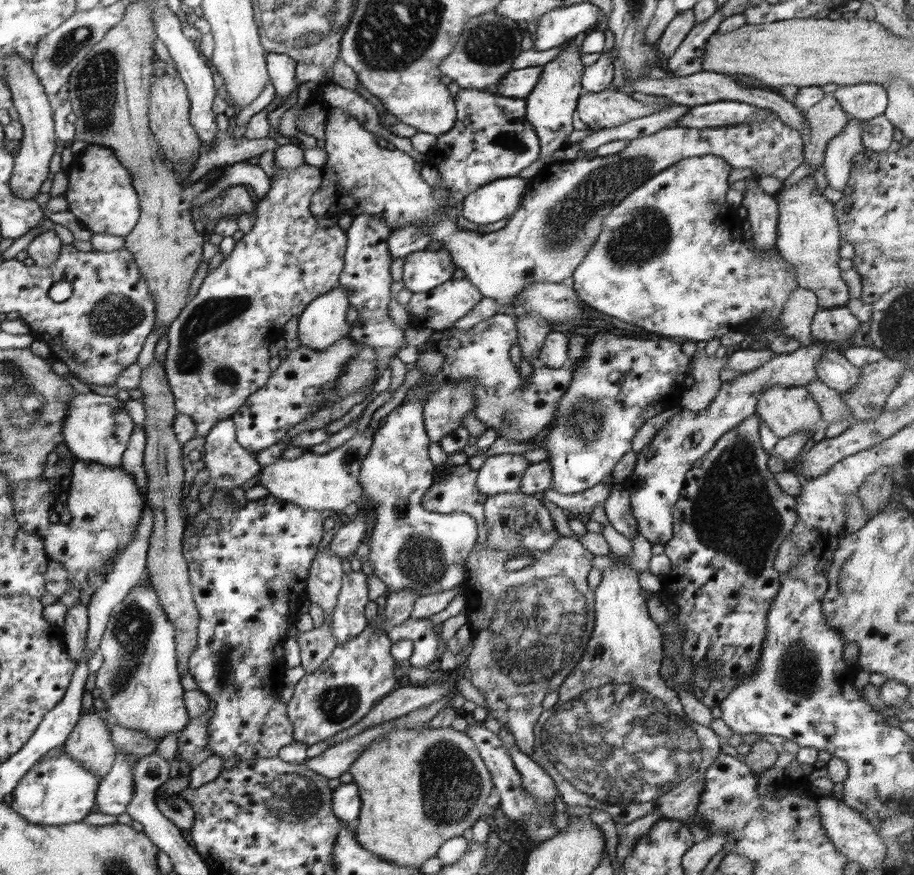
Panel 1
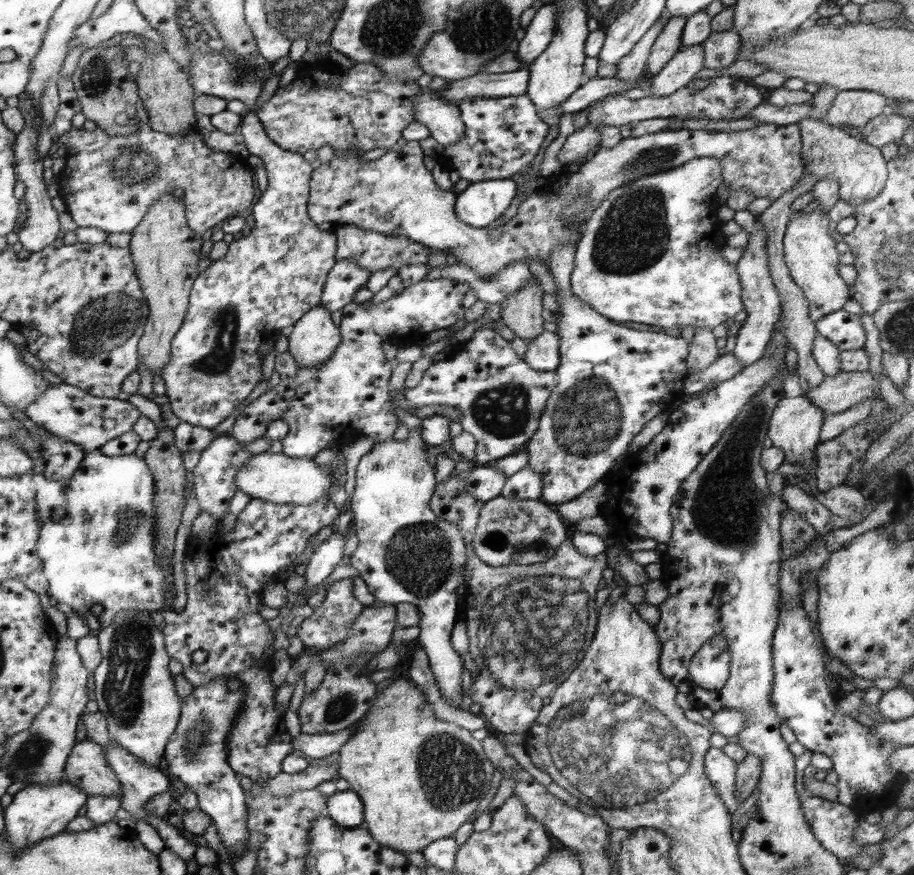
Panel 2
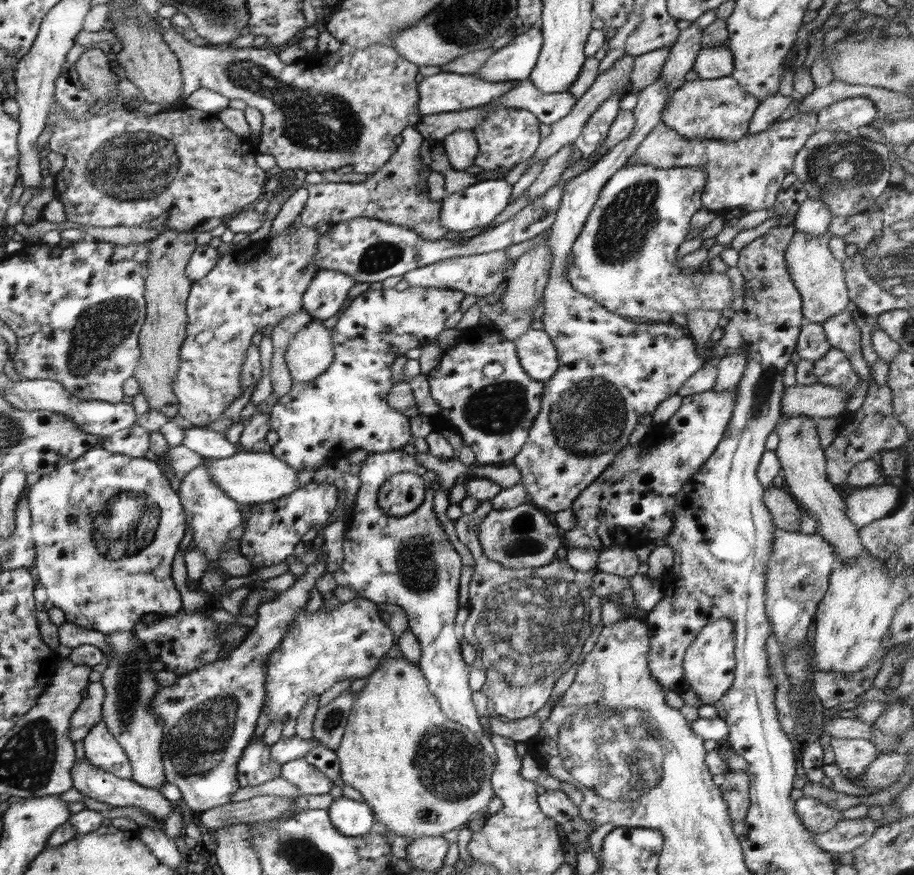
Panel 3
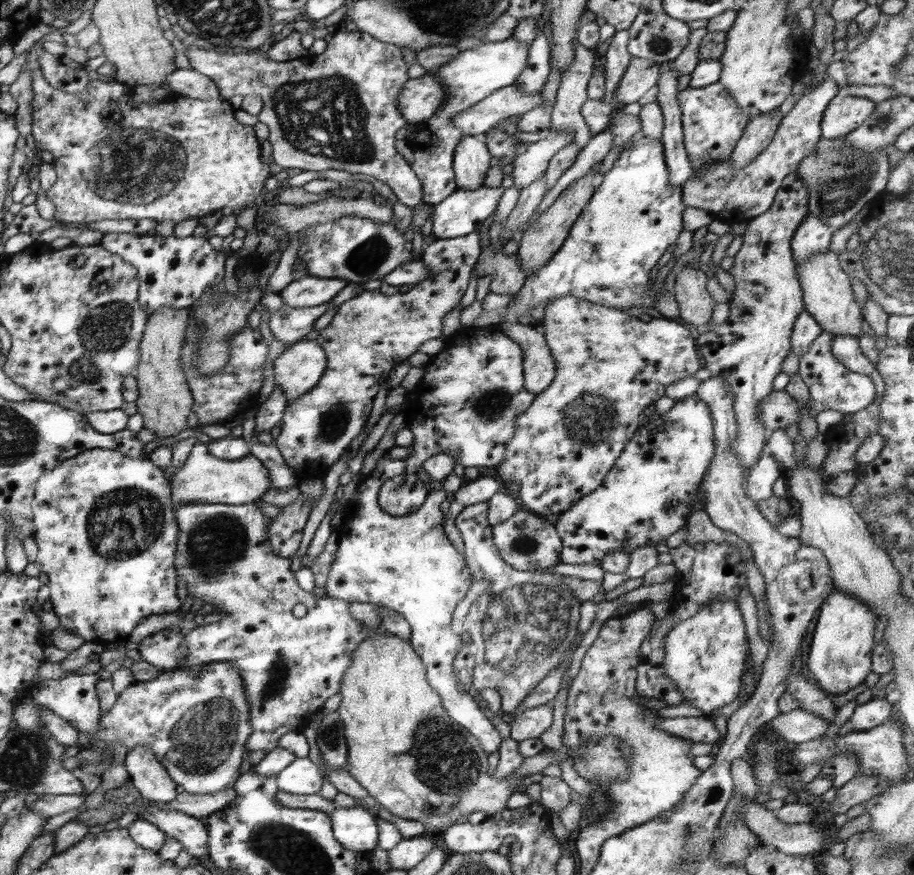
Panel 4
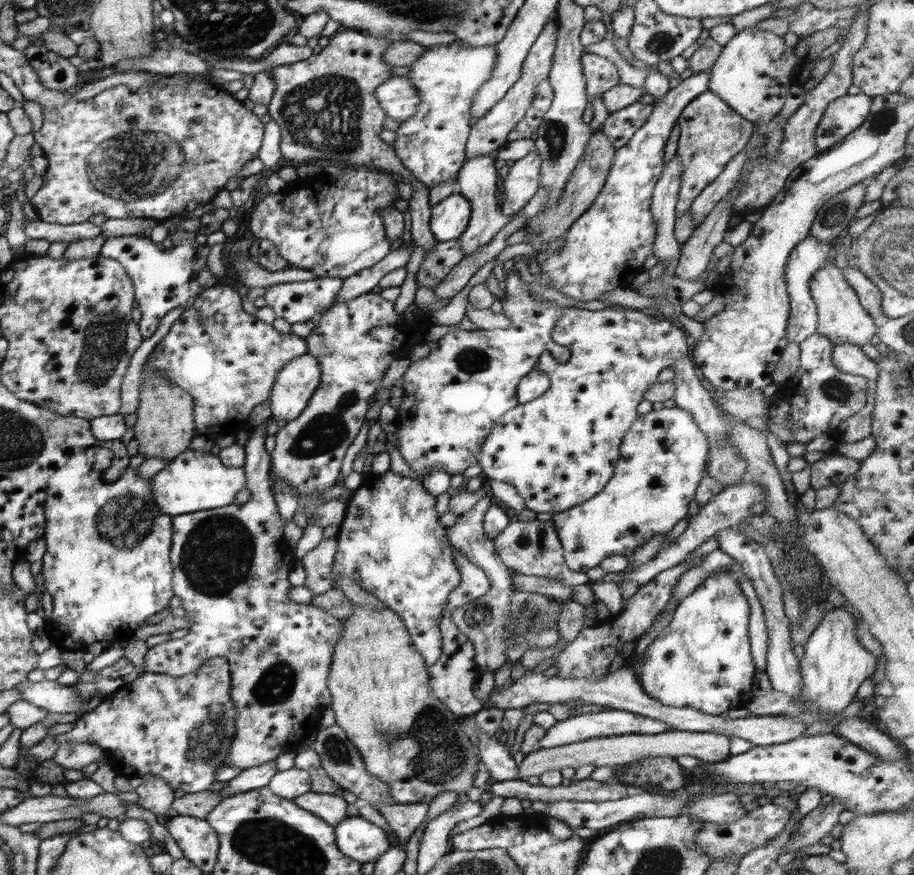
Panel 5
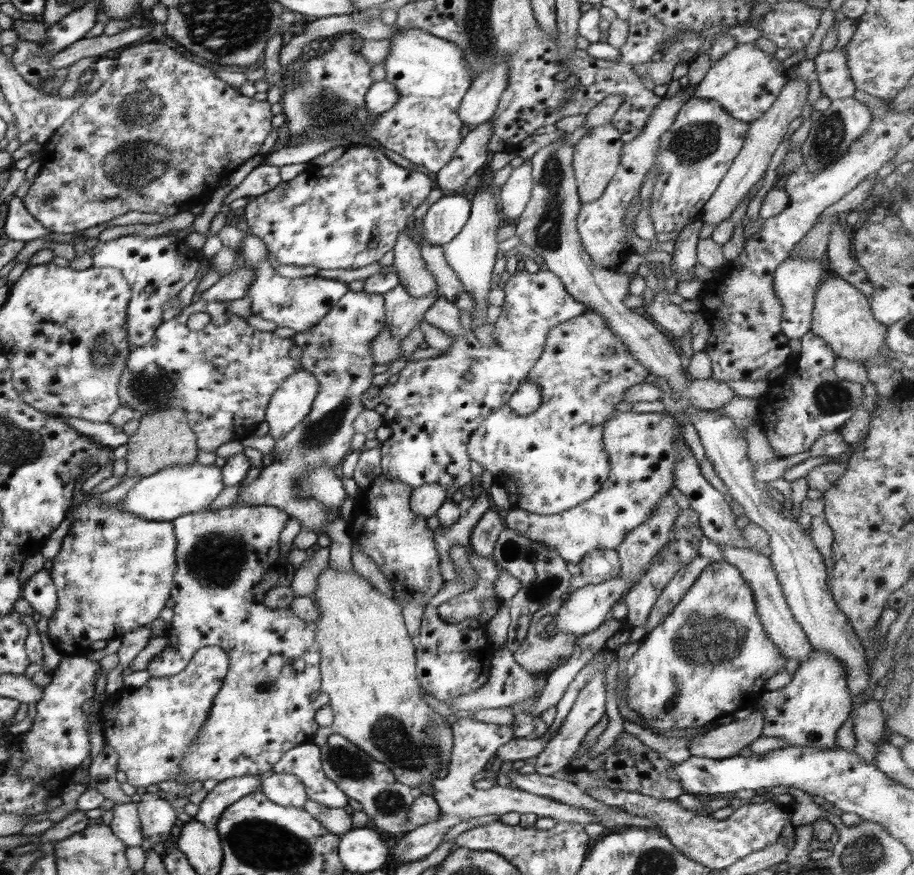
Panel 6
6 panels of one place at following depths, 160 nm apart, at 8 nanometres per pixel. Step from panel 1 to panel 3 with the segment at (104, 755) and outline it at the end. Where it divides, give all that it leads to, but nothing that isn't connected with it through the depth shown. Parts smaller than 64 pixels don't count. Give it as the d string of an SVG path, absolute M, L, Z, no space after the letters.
M86 756L74 763L71 768L71 777L74 788L79 790L88 798L94 798L98 802L106 802L113 807L138 807L147 815L163 820L168 813L174 808L172 802L169 801L158 789L146 788L132 779L123 779L114 776L111 772L105 771L102 767L93 765Z

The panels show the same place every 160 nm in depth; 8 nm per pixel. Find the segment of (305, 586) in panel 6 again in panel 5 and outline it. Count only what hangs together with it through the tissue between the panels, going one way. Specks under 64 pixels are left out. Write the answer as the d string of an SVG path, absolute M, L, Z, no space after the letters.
M335 537L325 538L320 544L308 552L298 562L306 570L306 588L309 588L315 595L322 594L331 589L332 566L336 560L337 540Z

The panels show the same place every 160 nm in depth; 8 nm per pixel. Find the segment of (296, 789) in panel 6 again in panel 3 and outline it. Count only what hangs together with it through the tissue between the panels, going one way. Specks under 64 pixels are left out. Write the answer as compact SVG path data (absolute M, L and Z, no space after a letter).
M291 760L281 765L281 777L298 787L300 794L328 794L333 782L307 760Z

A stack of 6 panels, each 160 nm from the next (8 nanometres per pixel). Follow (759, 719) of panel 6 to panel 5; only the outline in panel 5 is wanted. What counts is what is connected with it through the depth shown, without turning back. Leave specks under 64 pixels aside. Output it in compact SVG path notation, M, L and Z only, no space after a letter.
M672 730L660 734L623 734L606 738L593 738L582 742L573 742L554 748L534 750L524 755L524 759L517 764L520 780L527 780L529 776L539 776L549 770L562 768L580 768L584 764L594 766L616 766L643 759L646 756L668 756L673 759L678 756L692 756L704 763L714 763L726 760L731 754L729 751L730 736L715 732L690 732Z

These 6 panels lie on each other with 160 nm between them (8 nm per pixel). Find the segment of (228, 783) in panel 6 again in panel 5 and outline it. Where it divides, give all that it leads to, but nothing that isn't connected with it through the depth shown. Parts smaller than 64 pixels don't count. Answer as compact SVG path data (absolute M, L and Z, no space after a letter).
M276 761L242 770L238 776L230 781L224 789L218 791L224 799L234 793L246 792L257 788L266 787L277 773Z

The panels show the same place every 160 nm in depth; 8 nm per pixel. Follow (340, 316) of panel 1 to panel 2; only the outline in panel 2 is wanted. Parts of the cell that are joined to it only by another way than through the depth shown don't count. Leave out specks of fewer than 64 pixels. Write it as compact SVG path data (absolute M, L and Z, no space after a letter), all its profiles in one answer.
M318 305L291 327L291 332L287 335L288 351L294 356L299 368L322 366L340 344L339 326L334 324L330 314L324 305Z

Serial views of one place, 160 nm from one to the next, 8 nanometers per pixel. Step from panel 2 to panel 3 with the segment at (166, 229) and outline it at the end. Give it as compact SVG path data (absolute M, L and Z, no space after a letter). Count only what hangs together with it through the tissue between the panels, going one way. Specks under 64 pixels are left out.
M164 225L153 239L146 241L149 248L145 269L145 301L147 313L145 323L139 332L139 347L141 355L134 378L139 382L139 392L146 396L150 408L158 409L170 420L178 414L178 399L175 398L171 384L174 382L180 368L179 352L186 338L187 312L186 303L191 289L191 280L185 270L192 253L196 248L196 233L194 231L176 232Z

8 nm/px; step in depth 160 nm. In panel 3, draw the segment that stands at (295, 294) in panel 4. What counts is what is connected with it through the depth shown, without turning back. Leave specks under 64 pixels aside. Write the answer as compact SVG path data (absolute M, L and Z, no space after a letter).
M321 269L304 293L303 309L314 319L328 320L342 310L355 283L356 280L339 270Z

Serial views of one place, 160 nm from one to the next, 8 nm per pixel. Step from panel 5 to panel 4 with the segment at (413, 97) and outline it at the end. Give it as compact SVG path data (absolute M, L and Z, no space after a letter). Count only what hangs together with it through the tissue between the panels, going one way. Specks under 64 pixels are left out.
M436 76L408 80L398 95L398 108L409 124L428 120L445 102L446 90Z

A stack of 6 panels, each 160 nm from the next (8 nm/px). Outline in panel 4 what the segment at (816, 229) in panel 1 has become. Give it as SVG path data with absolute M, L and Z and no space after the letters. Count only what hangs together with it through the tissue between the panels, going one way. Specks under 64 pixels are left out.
M830 250L814 253L809 259L796 264L795 269L803 290L804 308L824 331L853 337L863 333L863 314L852 292L850 277L842 270L838 253Z

